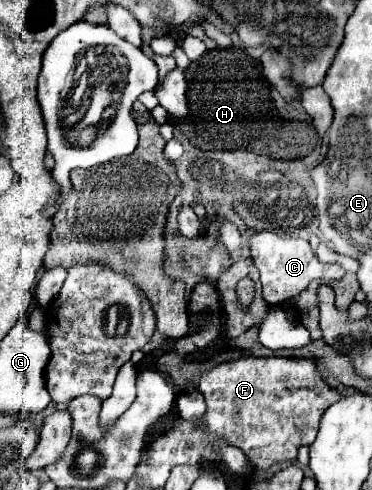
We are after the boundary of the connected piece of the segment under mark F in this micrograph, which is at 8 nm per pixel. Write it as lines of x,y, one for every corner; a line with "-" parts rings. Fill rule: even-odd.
243,357
215,365
203,373
199,391
207,403
207,433
221,435
243,449
255,469
295,459
301,445
315,441
319,419
339,395
321,379
319,369
307,359
289,357

